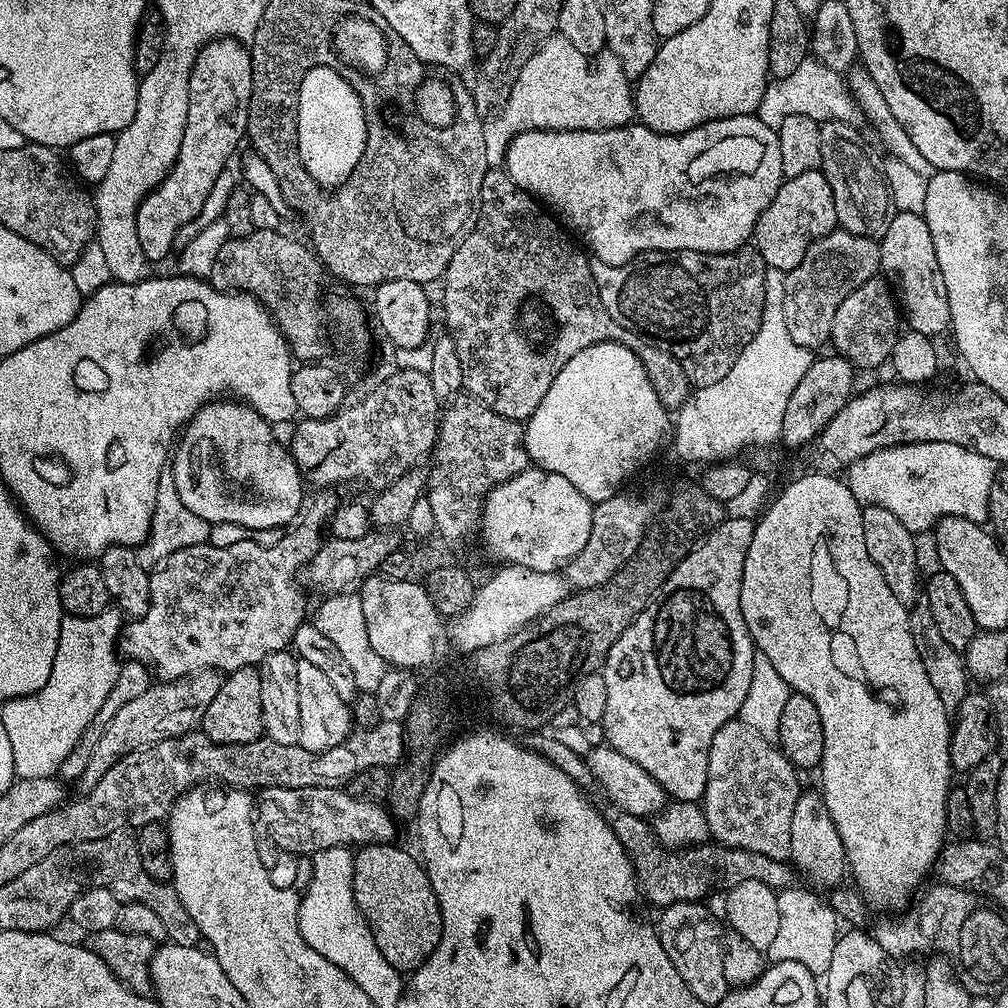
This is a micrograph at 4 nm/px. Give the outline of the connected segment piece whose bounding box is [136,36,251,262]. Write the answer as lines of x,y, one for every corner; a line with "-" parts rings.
224,36
221,40
212,40
198,54
194,62
194,70
190,74
190,90
188,91
188,113
186,114
186,134
182,138
182,146
178,150
178,158
174,166
166,174
166,178
158,187
144,195
138,206
136,225
138,226
138,243
142,246
142,254
146,254
149,262
164,260
173,255
176,248
175,238
182,226
196,219
206,205
214,182
229,167
228,159
236,152
236,147
245,139
247,130
247,110
251,98
251,54
239,40

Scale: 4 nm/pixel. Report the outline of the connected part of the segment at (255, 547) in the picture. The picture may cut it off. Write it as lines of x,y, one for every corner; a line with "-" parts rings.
320,494
313,504
311,501
302,516
304,524
297,523
288,530
293,532
285,531
285,536
277,544
259,544
252,540
256,538
246,538
242,542
234,542
234,546
206,543
186,546
186,550
170,554
170,558
151,569
150,606
144,616
135,617
127,625
122,640
123,655
129,660
140,661
154,670
161,681
167,682
182,680
202,668
214,668
221,674
239,668
254,668
270,654
285,651
291,645
298,626
306,620
304,592
296,579
301,578
319,552
322,543
320,527
329,523
334,511
334,503
328,496
331,495

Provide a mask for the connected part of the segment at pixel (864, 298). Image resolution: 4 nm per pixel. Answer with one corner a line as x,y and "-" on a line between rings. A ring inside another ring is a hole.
872,277
839,304
831,326
831,347
857,369
885,365
900,337
898,320
900,324
900,308
892,286
883,277

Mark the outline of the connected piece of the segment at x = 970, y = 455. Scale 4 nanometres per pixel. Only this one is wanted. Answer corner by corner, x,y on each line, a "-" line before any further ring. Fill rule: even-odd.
918,442
874,450
874,454
858,458
858,462
849,464
846,469
846,483
861,505
882,506
890,510
890,514
894,514
894,518
898,518
906,530
921,534
927,528
928,531
935,529
936,523
944,516
961,516
970,518
975,524
984,524
988,520
990,490
997,475
998,465
974,450
954,442

